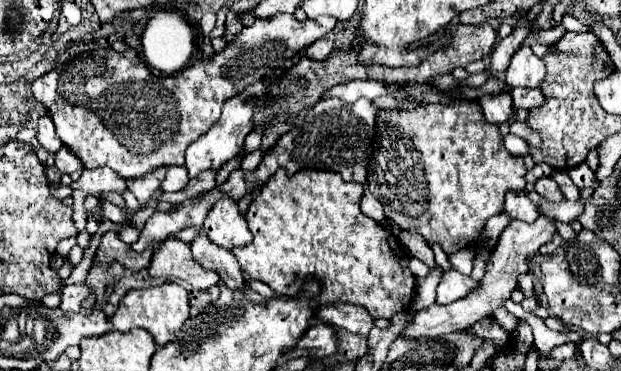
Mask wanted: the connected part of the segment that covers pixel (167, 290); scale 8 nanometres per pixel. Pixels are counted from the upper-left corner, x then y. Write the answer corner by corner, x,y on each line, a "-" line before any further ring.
169,282
149,290
127,292
117,312
113,314
111,322
113,322
113,328
119,332
129,332
131,328
143,328
153,336
157,346
165,346
167,342
175,340
175,332
185,324
185,320
189,320
189,308
191,304
189,304
187,290
175,282

